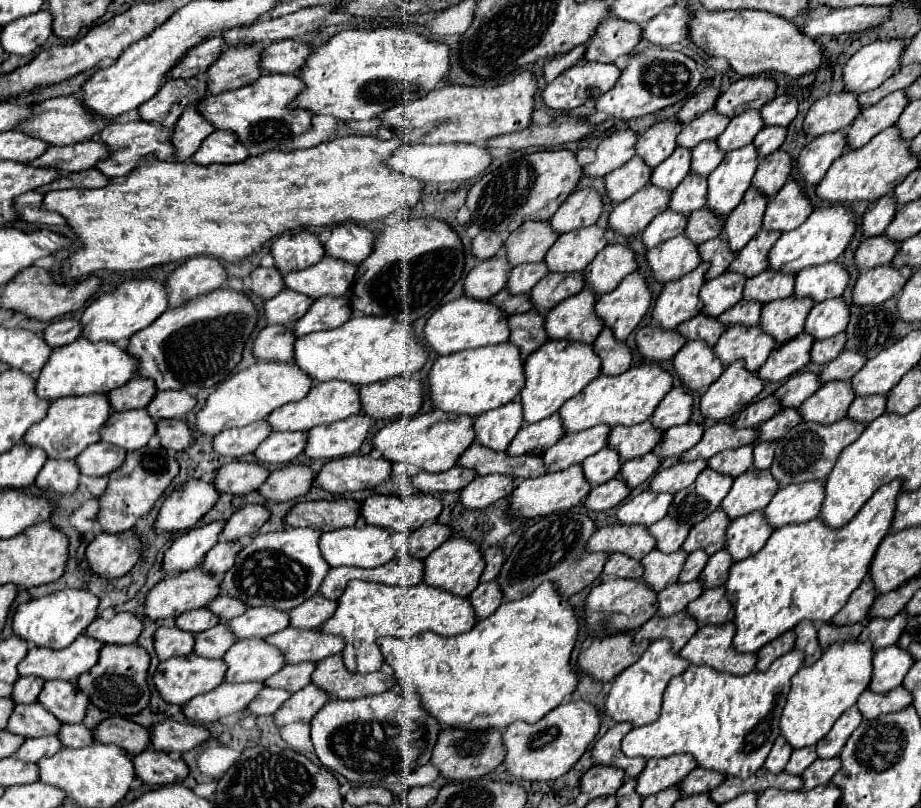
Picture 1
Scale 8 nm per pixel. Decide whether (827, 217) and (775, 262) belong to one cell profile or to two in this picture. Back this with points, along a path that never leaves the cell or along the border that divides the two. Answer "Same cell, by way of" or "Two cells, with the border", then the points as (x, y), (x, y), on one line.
Same cell, by way of (798, 251)

